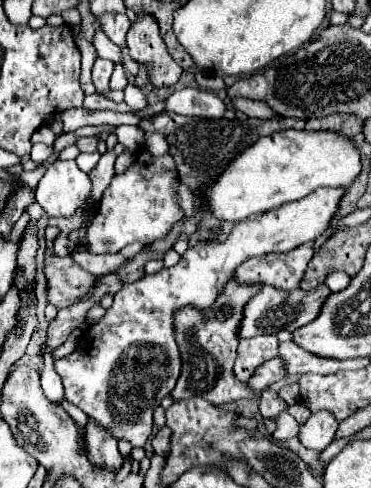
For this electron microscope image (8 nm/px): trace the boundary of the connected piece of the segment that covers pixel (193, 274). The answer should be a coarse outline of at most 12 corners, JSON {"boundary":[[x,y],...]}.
{"boundary":[[318,189],[114,295],[54,363],[66,399],[144,447],[182,361],[174,313],[328,227]]}

